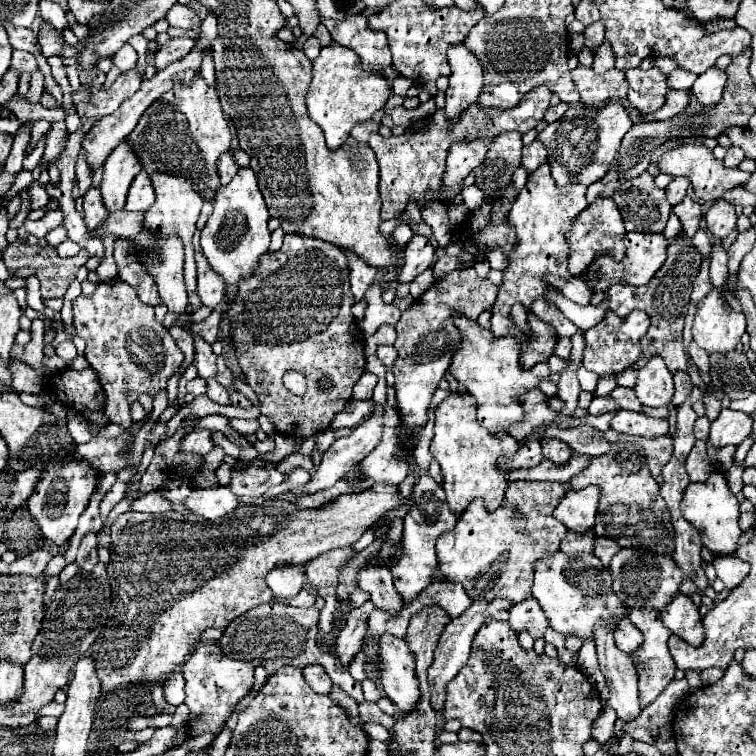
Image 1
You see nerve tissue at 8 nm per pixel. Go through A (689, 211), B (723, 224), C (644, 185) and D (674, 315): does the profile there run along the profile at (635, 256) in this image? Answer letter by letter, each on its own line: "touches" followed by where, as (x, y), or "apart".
A: apart
B: apart
C: touches (644, 232)
D: touches (649, 279)

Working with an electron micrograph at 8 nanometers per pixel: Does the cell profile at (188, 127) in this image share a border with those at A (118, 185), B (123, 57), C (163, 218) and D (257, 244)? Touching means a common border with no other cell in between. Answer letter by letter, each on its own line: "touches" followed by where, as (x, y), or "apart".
A: touches (136, 152)
B: apart
C: touches (185, 178)
D: touches (215, 193)

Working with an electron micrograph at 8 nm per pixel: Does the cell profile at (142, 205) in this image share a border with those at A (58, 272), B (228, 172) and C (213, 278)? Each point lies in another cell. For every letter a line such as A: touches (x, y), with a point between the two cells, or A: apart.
A: apart
B: apart
C: apart

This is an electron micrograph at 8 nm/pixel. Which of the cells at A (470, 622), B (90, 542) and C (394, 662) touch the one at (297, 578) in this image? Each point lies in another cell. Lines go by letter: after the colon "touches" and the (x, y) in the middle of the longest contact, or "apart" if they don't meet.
A: apart
B: apart
C: apart

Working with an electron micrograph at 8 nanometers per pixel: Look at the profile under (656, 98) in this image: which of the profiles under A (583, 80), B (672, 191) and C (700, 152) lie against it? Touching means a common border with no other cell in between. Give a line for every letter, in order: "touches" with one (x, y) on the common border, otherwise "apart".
A: touches (627, 84)
B: apart
C: apart

